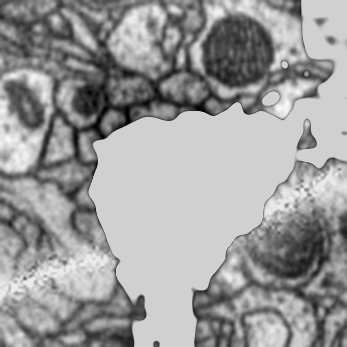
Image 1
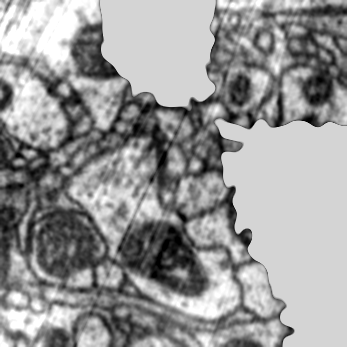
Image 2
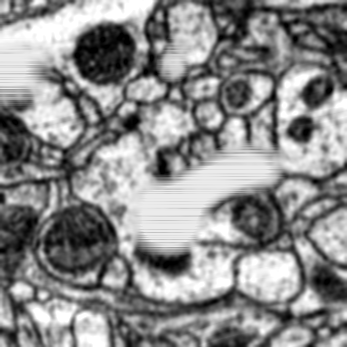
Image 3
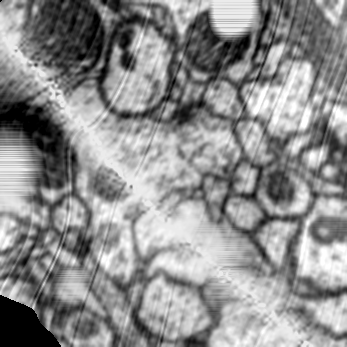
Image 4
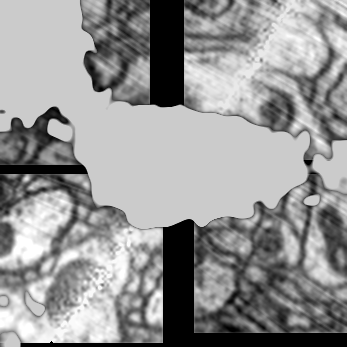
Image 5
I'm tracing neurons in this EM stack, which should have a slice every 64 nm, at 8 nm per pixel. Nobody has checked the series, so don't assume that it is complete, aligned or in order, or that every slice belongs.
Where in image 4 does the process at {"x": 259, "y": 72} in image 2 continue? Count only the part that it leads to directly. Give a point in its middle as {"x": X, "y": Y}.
{"x": 282, "y": 193}

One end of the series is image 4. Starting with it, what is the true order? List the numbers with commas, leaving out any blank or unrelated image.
4, 1, 5, 3, 2

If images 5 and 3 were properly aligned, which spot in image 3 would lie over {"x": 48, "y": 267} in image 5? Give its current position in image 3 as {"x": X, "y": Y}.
{"x": 70, "y": 81}

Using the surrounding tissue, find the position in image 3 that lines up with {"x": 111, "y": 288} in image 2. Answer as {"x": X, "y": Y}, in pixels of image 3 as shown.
{"x": 111, "y": 287}

